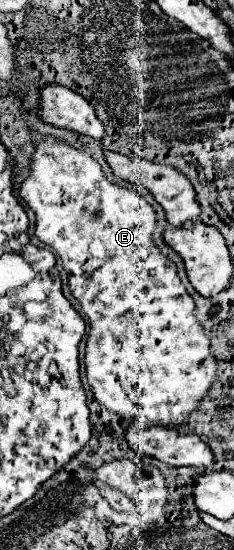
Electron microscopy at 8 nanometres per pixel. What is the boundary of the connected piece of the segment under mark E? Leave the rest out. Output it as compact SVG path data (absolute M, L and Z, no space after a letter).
M46 136L46 138L38 140L36 152L34 152L32 164L30 164L30 176L24 180L24 184L20 188L20 196L36 214L36 236L38 236L38 240L48 244L60 256L62 266L68 274L72 296L80 302L82 310L86 312L86 316L90 320L90 336L88 336L88 342L86 342L84 362L86 362L86 378L88 378L88 384L90 384L92 392L94 392L94 398L102 406L106 406L110 412L116 412L116 414L122 414L122 416L146 416L146 420L154 422L154 424L172 426L172 424L178 422L180 426L184 426L188 422L190 412L196 408L196 404L204 398L206 390L212 386L218 362L210 354L210 338L208 338L208 334L204 332L204 328L198 324L198 320L194 316L194 300L186 292L184 284L180 282L174 262L170 262L166 256L162 256L160 250L152 242L152 230L156 228L156 212L152 210L152 206L140 194L136 194L134 190L120 188L120 186L108 182L102 168L100 168L100 164L92 156L88 156L86 152L76 150L72 146L66 146L64 142L58 142L52 136Z

